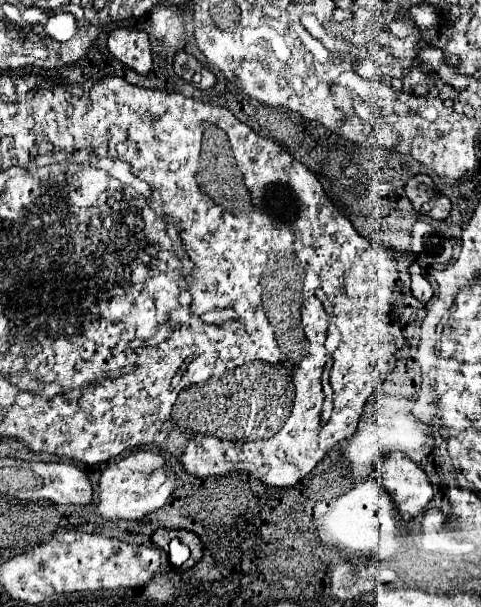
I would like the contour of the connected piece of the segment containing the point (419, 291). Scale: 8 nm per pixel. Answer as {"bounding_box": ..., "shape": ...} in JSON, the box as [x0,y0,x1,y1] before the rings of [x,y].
{"bounding_box":[409,263,433,301],"shape":[[[413,263],[409,267],[409,273],[411,273],[411,291],[413,295],[419,299],[419,301],[429,301],[433,297],[433,287],[431,283],[423,277],[421,273],[421,267],[417,263]]]}

